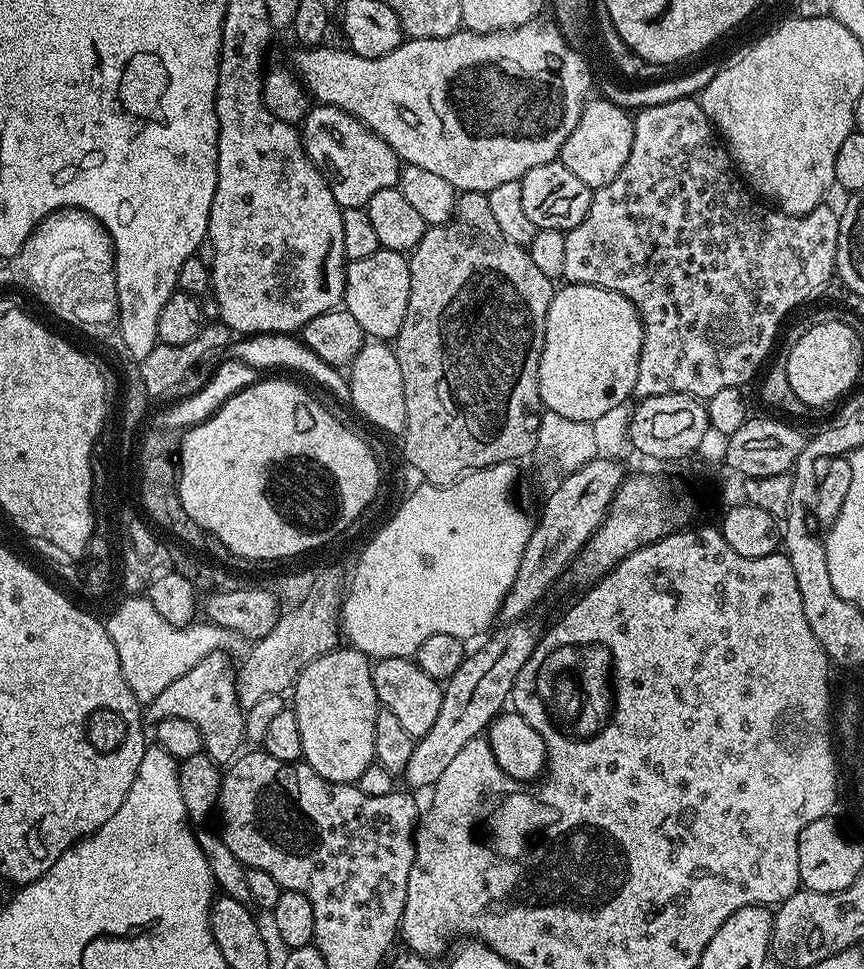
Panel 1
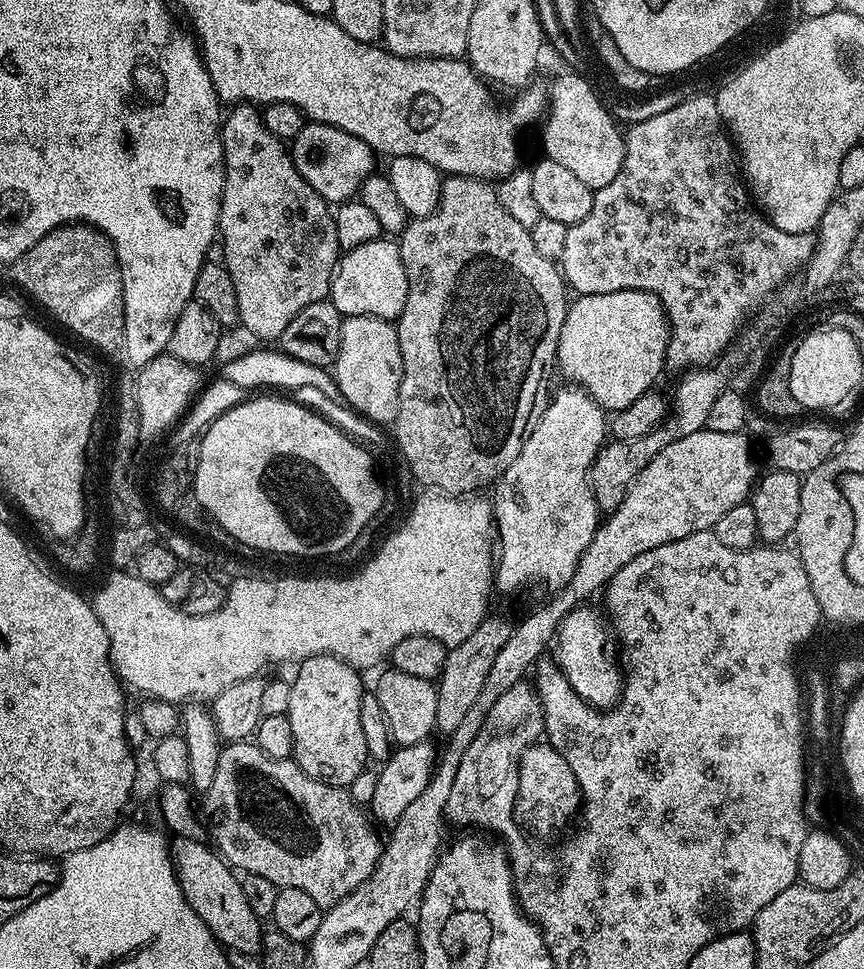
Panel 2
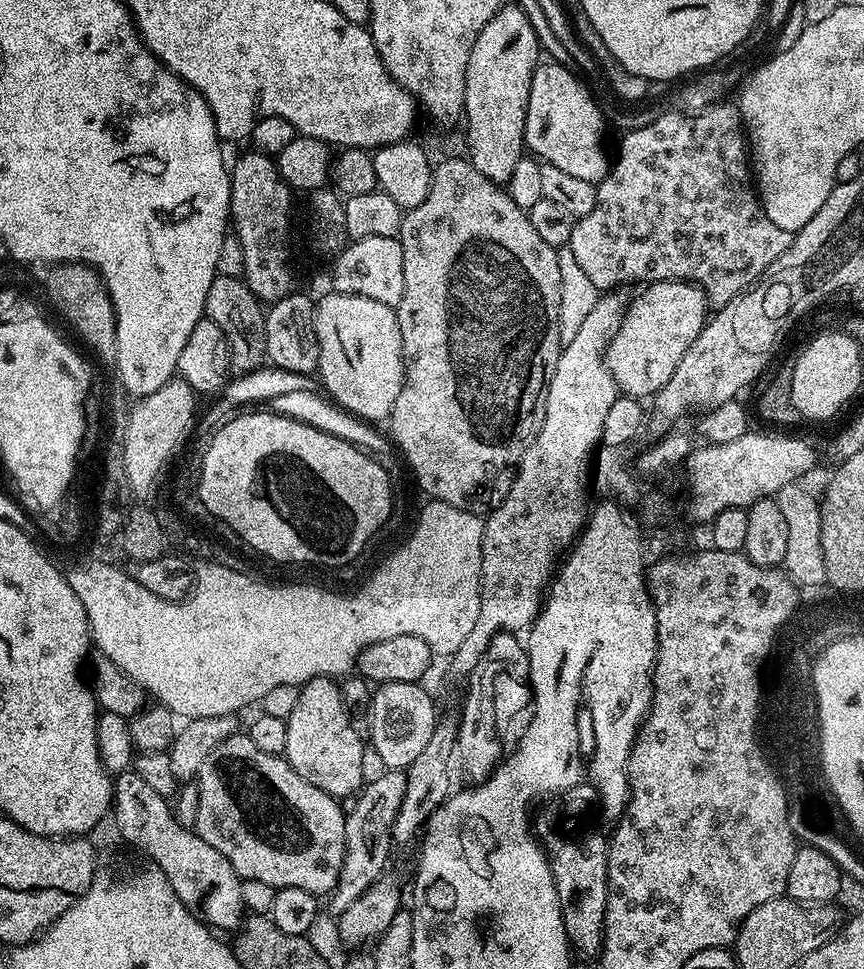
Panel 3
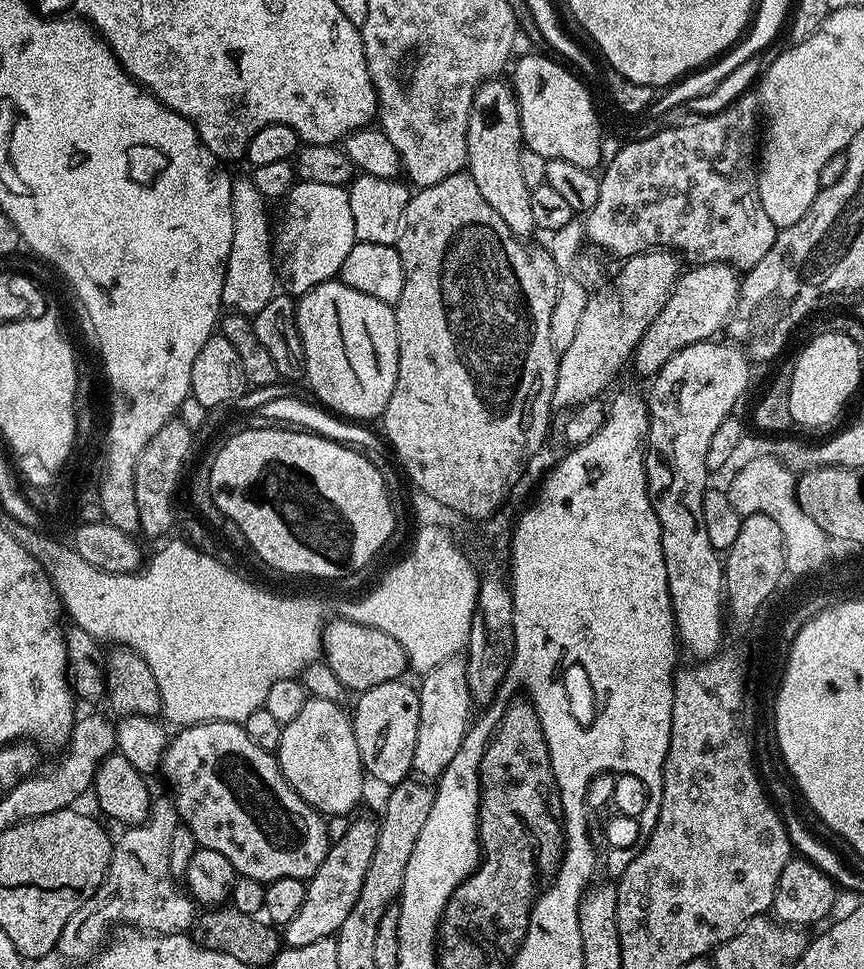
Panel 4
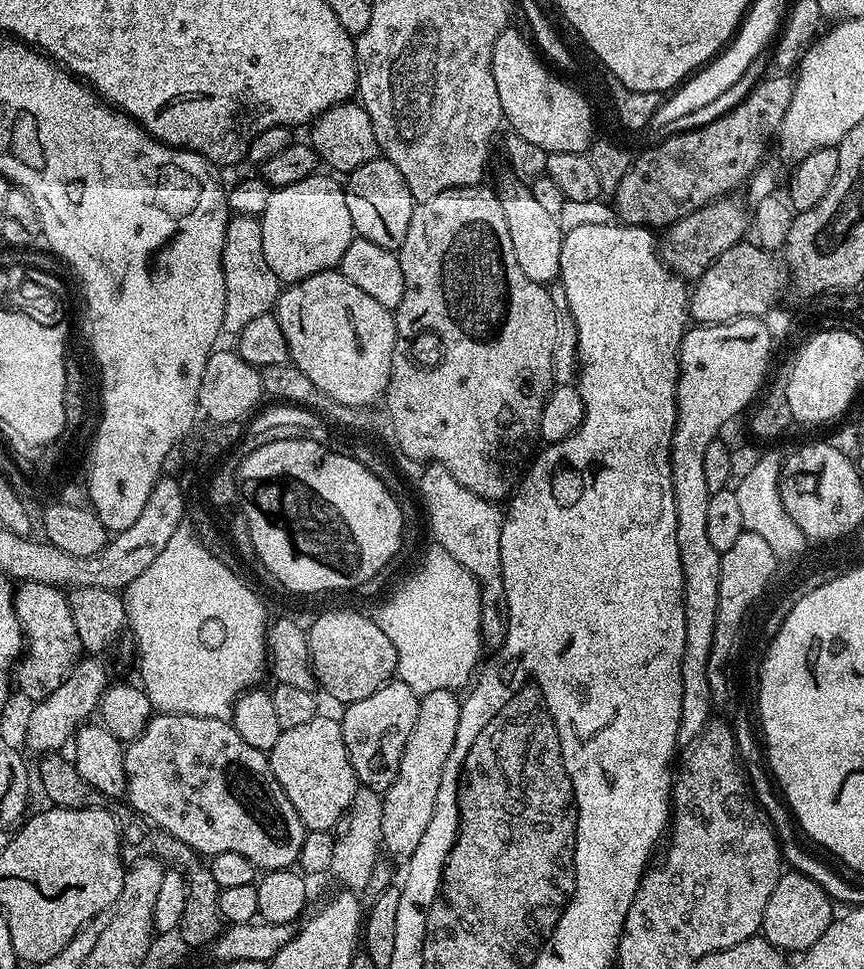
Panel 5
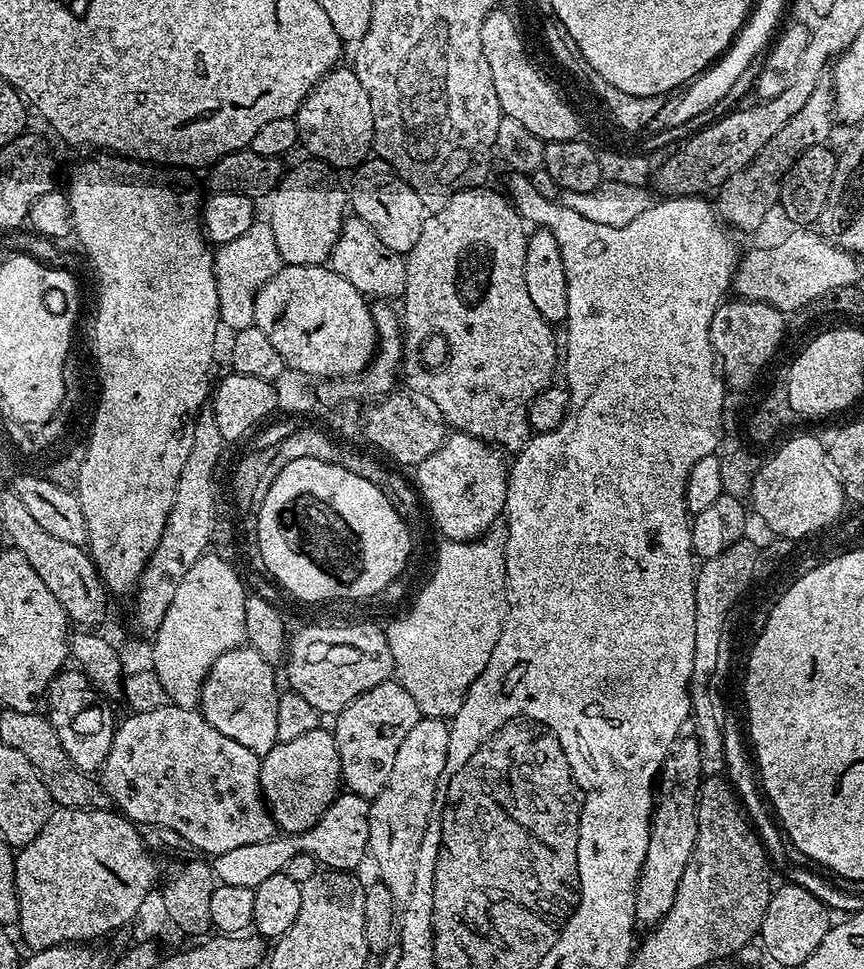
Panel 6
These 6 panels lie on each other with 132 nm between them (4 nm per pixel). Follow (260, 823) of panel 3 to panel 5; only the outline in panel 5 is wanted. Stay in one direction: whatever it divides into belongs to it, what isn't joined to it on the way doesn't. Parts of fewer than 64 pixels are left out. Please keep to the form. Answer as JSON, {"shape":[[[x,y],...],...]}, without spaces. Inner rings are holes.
{"shape":[[[165,712],[153,715],[152,719],[148,721],[146,730],[142,730],[140,737],[131,741],[125,747],[124,769],[126,770],[126,782],[128,783],[126,800],[127,803],[132,805],[132,809],[135,812],[144,813],[152,823],[157,824],[162,830],[166,830],[170,834],[174,834],[174,838],[186,842],[186,846],[190,846],[193,852],[201,857],[211,858],[218,854],[230,854],[231,852],[242,854],[242,858],[250,858],[250,862],[256,869],[264,872],[273,872],[279,868],[292,868],[299,861],[306,831],[304,823],[298,818],[294,806],[290,806],[290,798],[286,798],[282,786],[278,786],[278,782],[268,765],[266,753],[262,750],[254,750],[254,746],[250,746],[250,742],[245,742],[242,734],[238,734],[238,730],[233,728],[228,720],[198,718],[181,712]]]}

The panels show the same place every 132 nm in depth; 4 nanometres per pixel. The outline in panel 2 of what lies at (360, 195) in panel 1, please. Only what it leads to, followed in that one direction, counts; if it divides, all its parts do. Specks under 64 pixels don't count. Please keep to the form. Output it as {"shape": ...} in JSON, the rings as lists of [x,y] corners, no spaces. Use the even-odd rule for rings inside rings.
{"shape":[[[305,122],[302,130],[298,130],[291,140],[290,151],[298,174],[302,174],[302,178],[314,186],[316,193],[332,206],[353,199],[359,193],[362,182],[377,171],[377,153],[369,144],[362,142],[362,138],[338,126]]]}

